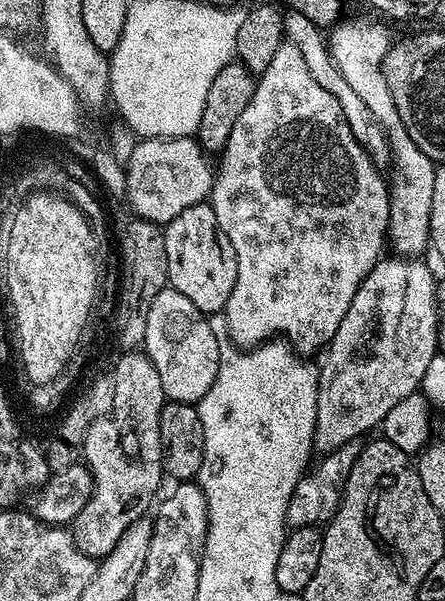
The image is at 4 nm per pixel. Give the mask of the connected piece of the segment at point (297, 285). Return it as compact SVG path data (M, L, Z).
M286 41L277 49L269 67L258 76L253 97L249 105L245 105L245 113L237 117L237 125L233 125L233 133L229 133L229 141L221 152L221 158L223 160L217 163L217 174L215 183L211 186L209 202L221 233L229 237L229 245L233 245L233 253L237 257L237 281L233 285L233 293L229 293L229 301L221 312L223 320L227 323L227 339L240 349L250 349L279 336L300 356L311 357L314 351L322 352L337 333L341 321L345 321L345 313L349 313L349 305L353 305L353 297L361 281L365 281L365 277L384 254L391 208L391 193L383 179L384 176L373 165L373 161L369 161L365 149L357 145L357 137L353 137L349 121L345 121L345 113L341 113L341 105L337 105L337 97L333 97L329 89L317 85L313 73L309 73L309 65L305 65L301 48Z

